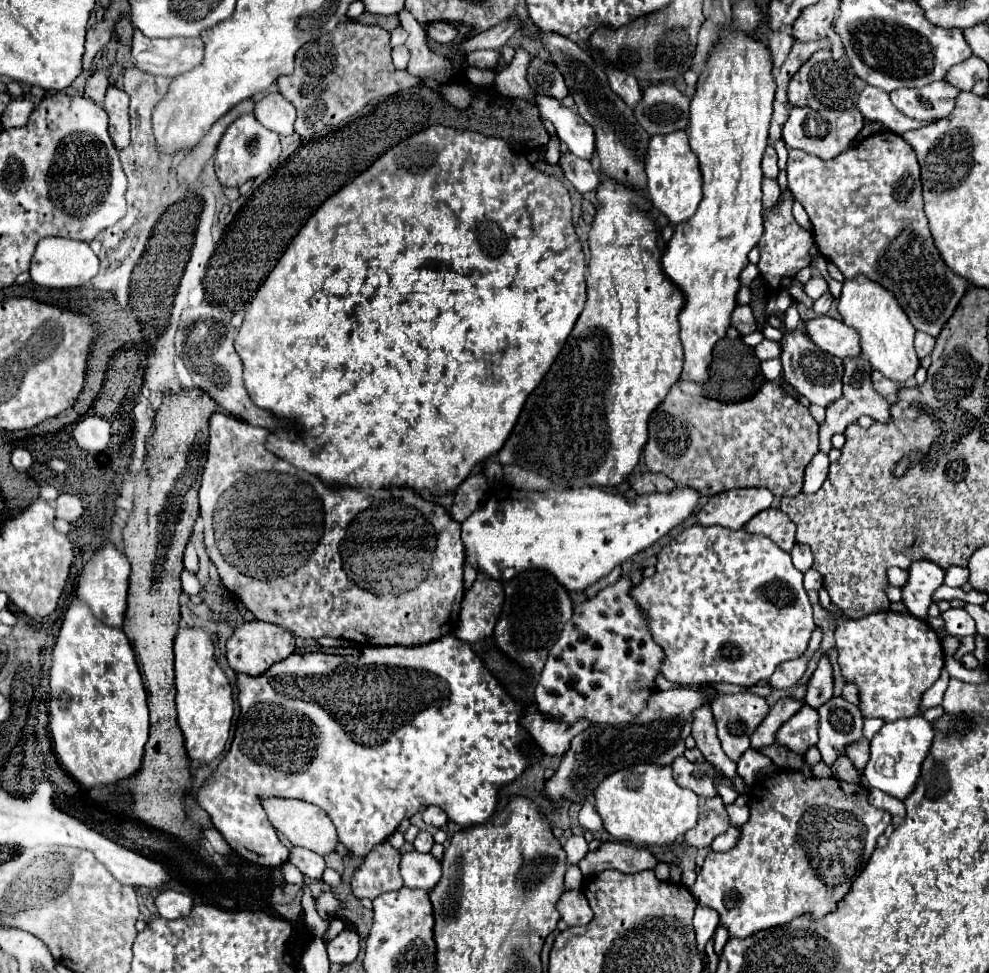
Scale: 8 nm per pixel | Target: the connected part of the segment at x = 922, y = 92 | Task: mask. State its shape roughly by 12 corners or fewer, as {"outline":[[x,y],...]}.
{"outline":[[937,80],[899,88],[891,102],[905,116],[925,122],[949,116],[957,86]]}

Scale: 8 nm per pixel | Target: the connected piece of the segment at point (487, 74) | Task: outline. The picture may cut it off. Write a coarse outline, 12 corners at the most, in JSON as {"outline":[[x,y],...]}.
{"outline":[[471,66],[467,78],[475,86],[493,86],[495,70]]}

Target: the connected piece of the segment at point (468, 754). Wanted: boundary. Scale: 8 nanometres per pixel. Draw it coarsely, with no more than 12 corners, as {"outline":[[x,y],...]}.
{"outline":[[471,644],[237,676],[197,802],[243,858],[259,798],[367,856],[425,806],[489,822],[531,740]]}

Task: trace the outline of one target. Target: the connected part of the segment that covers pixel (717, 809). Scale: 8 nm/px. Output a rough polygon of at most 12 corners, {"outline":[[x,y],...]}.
{"outline":[[719,796],[707,798],[697,826],[685,832],[687,846],[707,848],[727,828]]}

